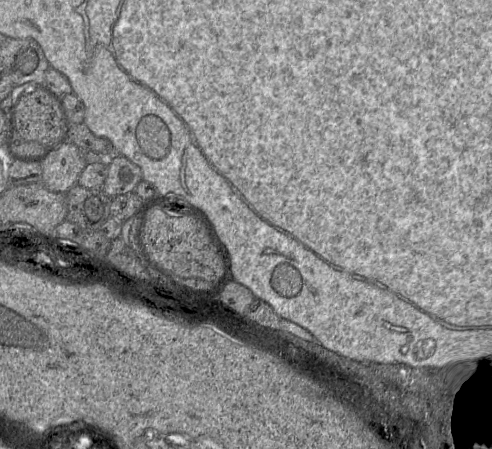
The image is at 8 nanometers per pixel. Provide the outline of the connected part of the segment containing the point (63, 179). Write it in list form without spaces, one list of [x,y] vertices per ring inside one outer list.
[[[72,142],[51,153],[42,165],[42,184],[57,193],[67,193],[78,184],[87,163],[81,149]]]

